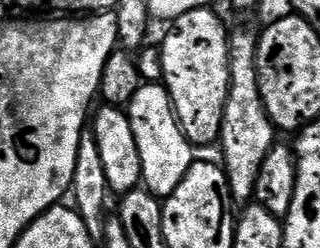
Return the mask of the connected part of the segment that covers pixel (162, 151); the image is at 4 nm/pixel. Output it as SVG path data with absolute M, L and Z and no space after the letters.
M141 83L132 101L126 105L126 111L130 118L130 126L134 126L138 154L142 154L143 187L153 196L167 198L174 194L174 190L178 190L178 182L186 178L186 170L190 170L194 163L194 146L180 128L168 89L163 83Z

